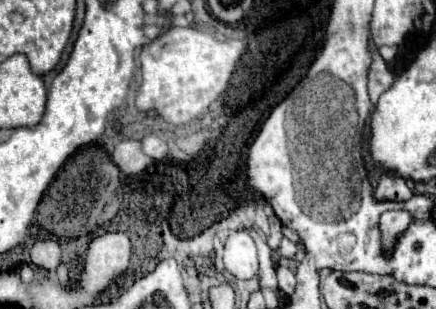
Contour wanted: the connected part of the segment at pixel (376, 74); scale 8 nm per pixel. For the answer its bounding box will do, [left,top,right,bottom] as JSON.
[368,37,394,103]

